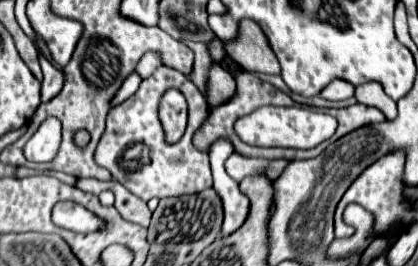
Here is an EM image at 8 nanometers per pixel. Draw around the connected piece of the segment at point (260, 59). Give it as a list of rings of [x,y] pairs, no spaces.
[[[240,21],[237,39],[225,43],[227,54],[248,72],[278,75],[281,72],[277,57],[255,21]]]

